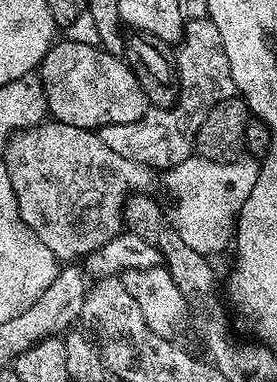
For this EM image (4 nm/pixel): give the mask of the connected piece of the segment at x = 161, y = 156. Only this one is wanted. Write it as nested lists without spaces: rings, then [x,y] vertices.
[[[188,19],[180,41],[175,46],[177,75],[181,77],[181,91],[177,102],[169,110],[150,108],[131,124],[102,126],[99,133],[103,144],[119,156],[132,162],[164,172],[181,164],[195,154],[199,124],[219,104],[219,100],[238,97],[237,85],[231,76],[231,64],[227,64],[227,52],[223,52],[223,36],[209,19]]]

